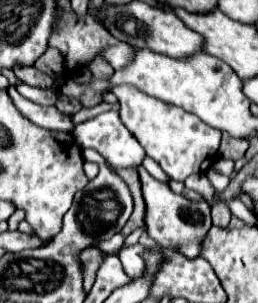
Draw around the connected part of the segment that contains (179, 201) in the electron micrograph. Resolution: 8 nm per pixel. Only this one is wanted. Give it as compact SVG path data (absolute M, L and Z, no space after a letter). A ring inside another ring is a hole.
M138 165L136 171L140 177L140 185L142 185L142 197L146 203L144 225L146 225L148 235L162 247L174 247L184 257L196 257L200 251L204 235L212 227L210 205L206 201L196 203L196 201L186 199L184 195L172 193L166 183L156 181L152 175L148 175L148 171L142 165Z

